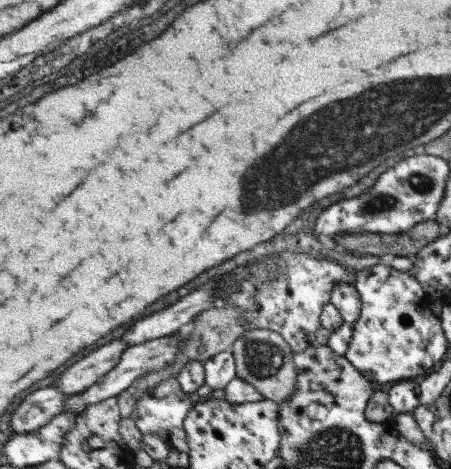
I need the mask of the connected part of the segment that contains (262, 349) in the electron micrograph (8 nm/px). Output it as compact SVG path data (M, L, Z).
M267 329L245 331L232 346L236 362L236 376L252 384L265 399L277 404L289 402L299 390L295 352L282 334Z

